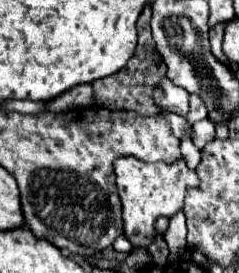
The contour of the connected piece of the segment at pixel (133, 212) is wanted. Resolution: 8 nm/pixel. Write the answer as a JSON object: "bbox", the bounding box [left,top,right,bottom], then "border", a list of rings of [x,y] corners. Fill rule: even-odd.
{"bbox":[115,157,197,247],"border":[[[135,157],[115,159],[117,191],[123,207],[123,233],[133,247],[149,247],[157,237],[155,221],[159,217],[173,217],[183,209],[183,197],[189,187],[197,187],[197,173],[191,171],[185,161],[173,165],[167,163],[143,163]]]}

